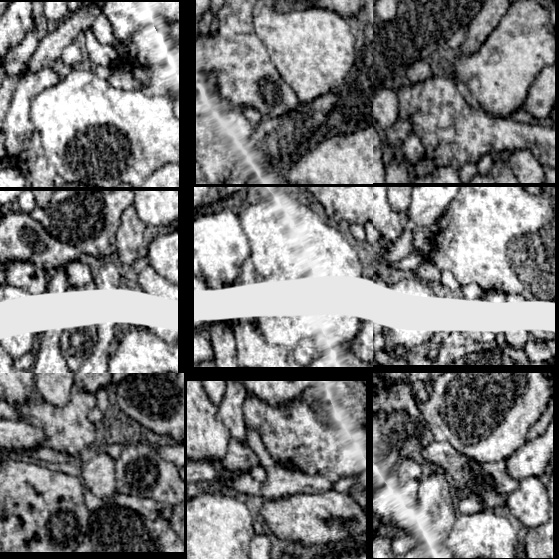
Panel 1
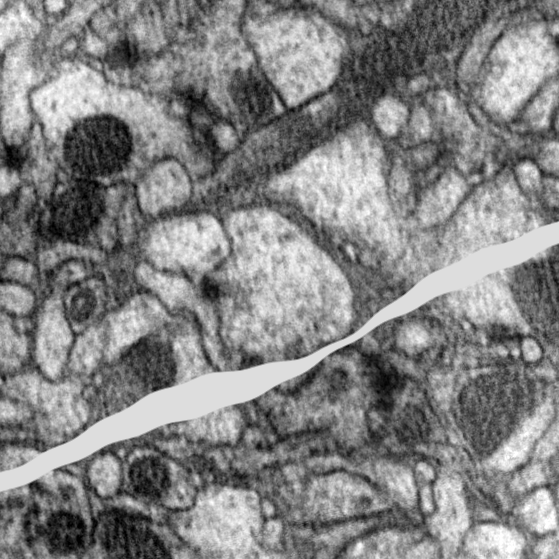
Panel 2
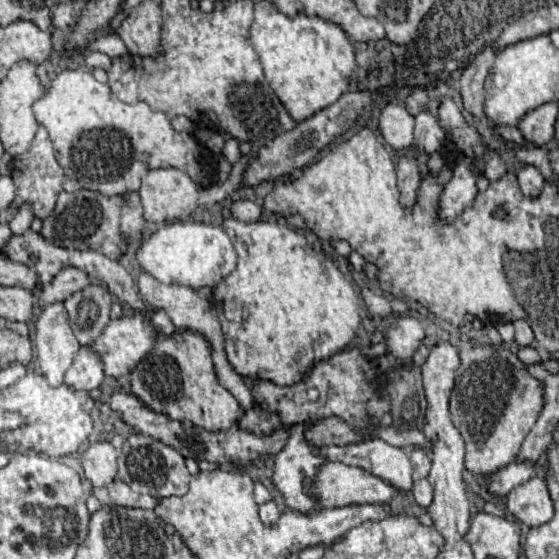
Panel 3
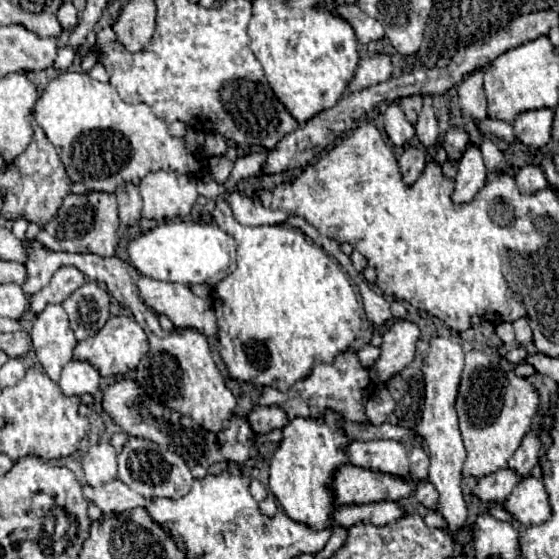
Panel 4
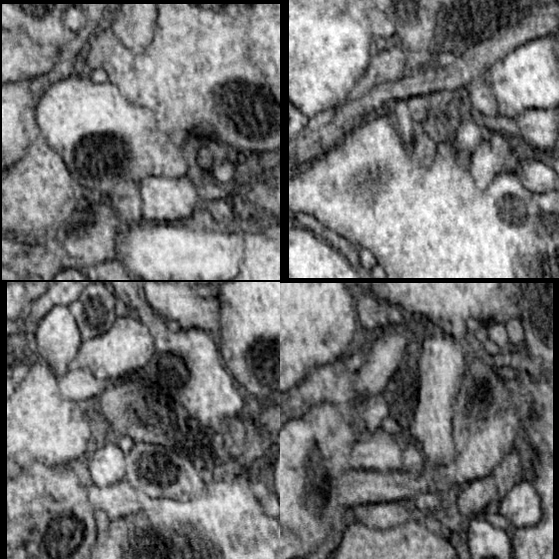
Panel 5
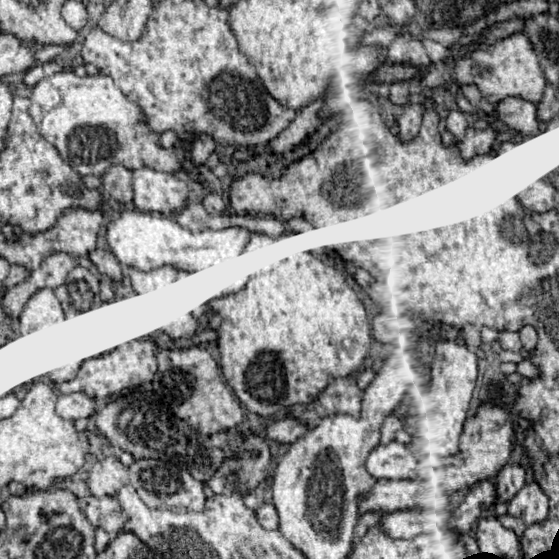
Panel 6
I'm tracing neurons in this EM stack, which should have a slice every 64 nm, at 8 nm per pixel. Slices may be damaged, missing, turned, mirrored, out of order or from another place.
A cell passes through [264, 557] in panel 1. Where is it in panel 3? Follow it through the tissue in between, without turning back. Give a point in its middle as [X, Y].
[269, 513]

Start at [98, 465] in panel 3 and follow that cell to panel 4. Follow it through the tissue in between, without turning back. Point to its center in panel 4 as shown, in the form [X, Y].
[100, 461]

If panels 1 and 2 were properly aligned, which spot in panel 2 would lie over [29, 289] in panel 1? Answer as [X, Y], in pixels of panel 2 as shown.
[31, 288]

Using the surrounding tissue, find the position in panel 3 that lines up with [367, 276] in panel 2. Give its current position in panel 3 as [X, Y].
[370, 283]

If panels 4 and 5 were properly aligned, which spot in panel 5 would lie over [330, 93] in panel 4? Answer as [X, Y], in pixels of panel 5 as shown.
[339, 91]

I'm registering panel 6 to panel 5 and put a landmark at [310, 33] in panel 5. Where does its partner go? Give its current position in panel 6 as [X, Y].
[295, 26]

